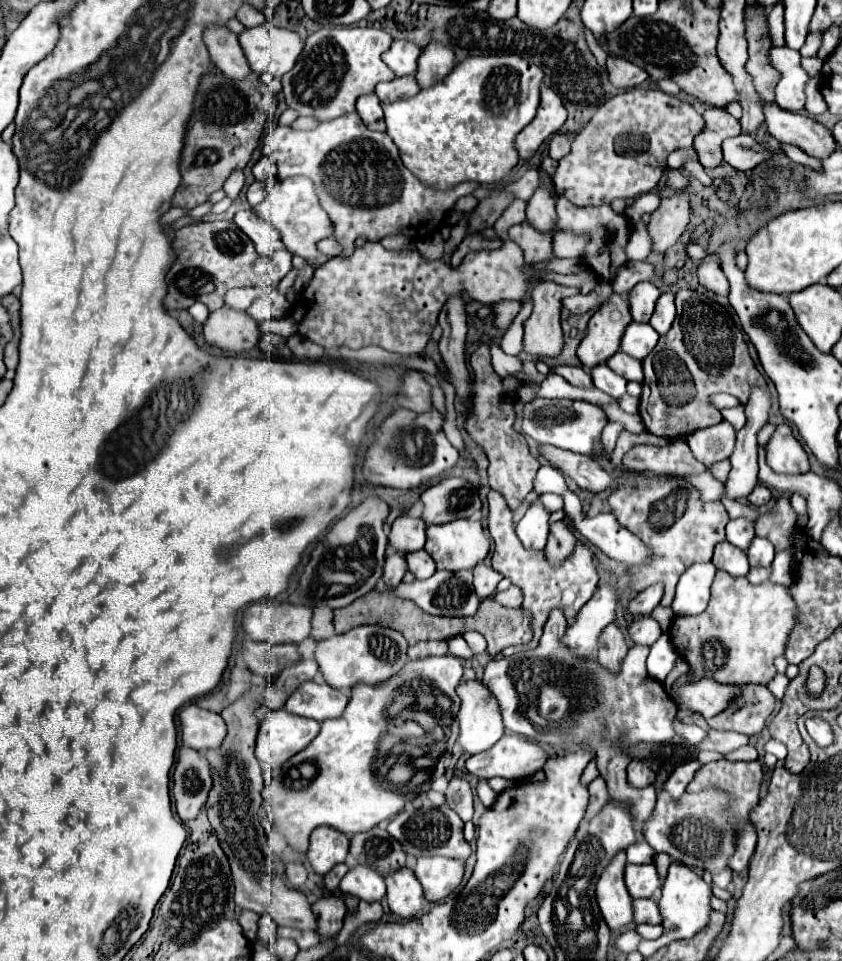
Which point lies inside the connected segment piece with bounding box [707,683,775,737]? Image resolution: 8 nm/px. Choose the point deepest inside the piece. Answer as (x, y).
(747, 713)

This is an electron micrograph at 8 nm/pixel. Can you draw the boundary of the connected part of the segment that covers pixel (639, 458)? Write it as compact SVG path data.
M685 441L667 443L665 447L655 445L635 445L625 457L623 457L623 469L625 471L655 471L655 473L677 473L677 475L689 475L689 473L701 473L711 471L721 479L727 481L727 475L731 471L729 461L715 463L713 467L705 467L699 463L689 445Z

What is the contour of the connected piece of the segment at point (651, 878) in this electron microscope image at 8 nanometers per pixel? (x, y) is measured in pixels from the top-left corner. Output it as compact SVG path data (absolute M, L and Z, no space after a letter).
M627 865L625 867L625 885L633 899L653 897L661 889L661 879L657 867L649 865Z

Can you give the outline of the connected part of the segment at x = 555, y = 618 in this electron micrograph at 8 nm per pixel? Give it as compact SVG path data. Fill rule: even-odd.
M553 609L545 623L545 633L535 649L517 653L513 657L499 657L487 663L483 683L495 695L499 703L505 729L525 735L527 739L533 739L541 745L551 745L559 751L573 751L573 747L579 747L581 743L585 743L589 735L607 737L607 739L617 739L623 735L625 747L638 743L671 742L675 737L673 721L677 715L677 705L665 693L663 685L659 681L653 681L645 669L649 647L645 645L631 647L629 655L625 657L625 663L621 665L621 671L611 673L611 671L605 671L597 661L577 663L573 655L565 655L565 651L561 651L561 643L557 643L561 633L565 633L565 627L567 627L565 613L561 609Z

